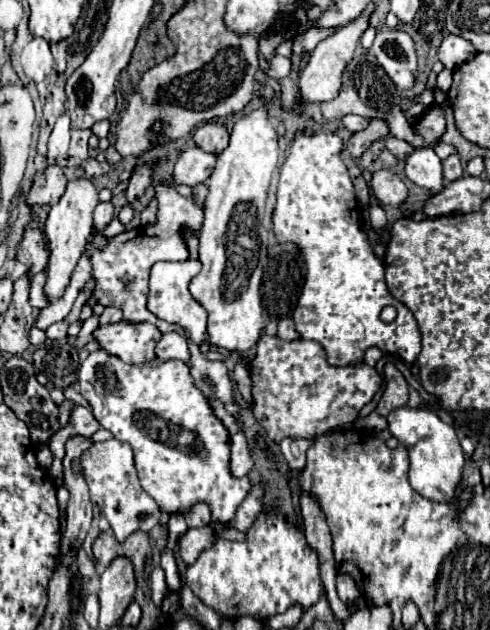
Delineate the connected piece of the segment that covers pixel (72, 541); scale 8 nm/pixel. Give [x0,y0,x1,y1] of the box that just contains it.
[62,435,92,553]

